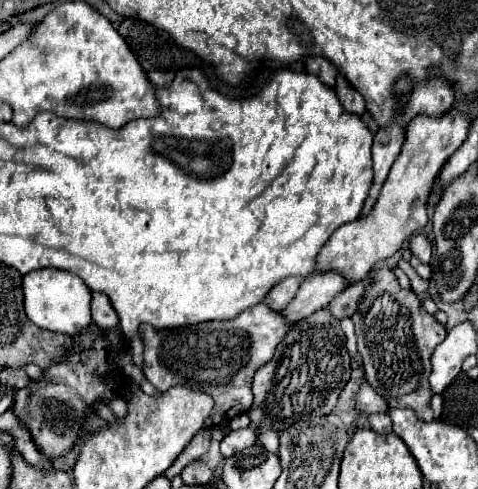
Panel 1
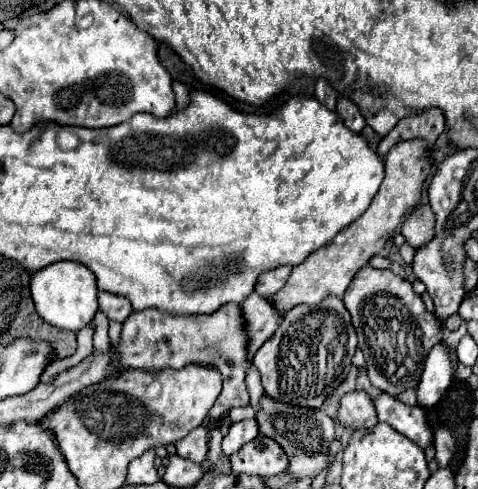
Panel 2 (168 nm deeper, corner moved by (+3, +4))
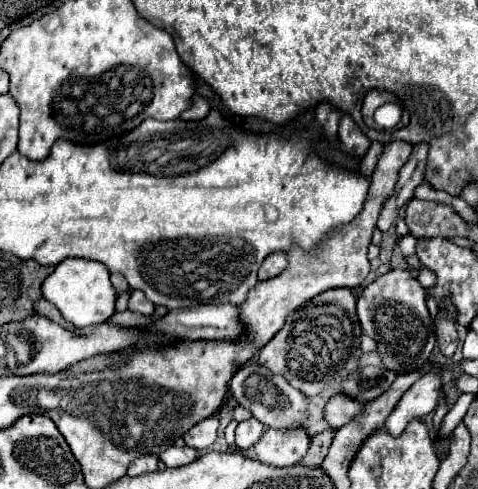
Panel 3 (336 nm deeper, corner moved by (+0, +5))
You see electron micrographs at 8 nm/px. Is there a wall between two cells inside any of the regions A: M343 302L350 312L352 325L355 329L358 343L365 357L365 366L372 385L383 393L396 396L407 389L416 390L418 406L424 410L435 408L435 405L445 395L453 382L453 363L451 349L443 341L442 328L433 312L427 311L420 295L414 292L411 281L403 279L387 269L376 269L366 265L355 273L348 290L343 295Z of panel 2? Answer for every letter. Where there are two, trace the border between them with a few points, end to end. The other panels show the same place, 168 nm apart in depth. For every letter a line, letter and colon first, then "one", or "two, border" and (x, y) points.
A: two, border (443, 341), (438, 342), (427, 354), (415, 388)

